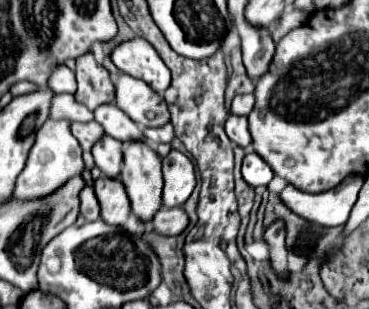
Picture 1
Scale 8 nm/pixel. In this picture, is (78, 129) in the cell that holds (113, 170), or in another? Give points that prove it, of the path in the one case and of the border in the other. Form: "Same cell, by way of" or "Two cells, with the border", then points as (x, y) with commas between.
Two cells, with the border (91, 151), (91, 149), (94, 147), (94, 144), (105, 133)

